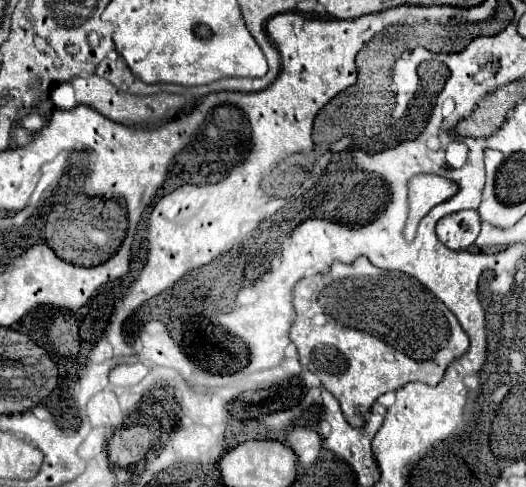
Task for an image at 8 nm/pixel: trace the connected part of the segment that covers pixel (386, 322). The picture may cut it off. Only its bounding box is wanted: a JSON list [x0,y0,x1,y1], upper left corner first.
[291,272,469,428]

